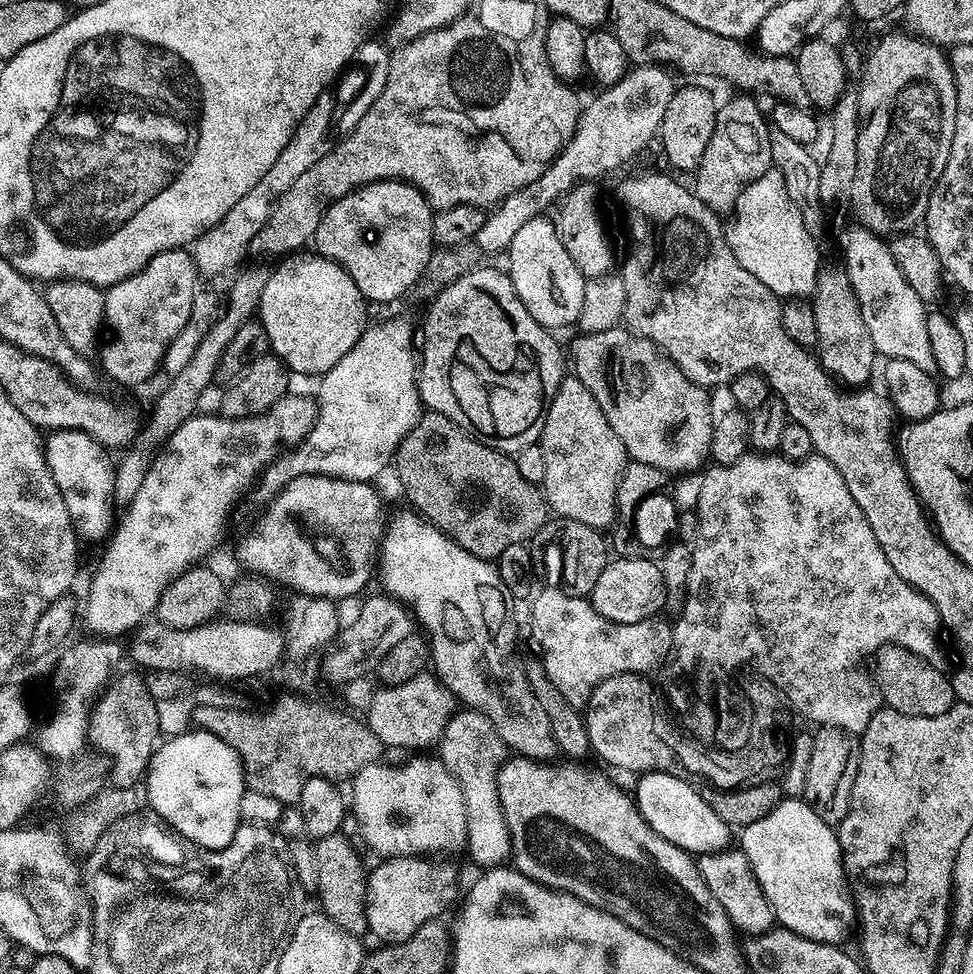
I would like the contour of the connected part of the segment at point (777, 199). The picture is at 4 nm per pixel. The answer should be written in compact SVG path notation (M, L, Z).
M769 168L766 174L762 174L762 178L744 185L730 209L730 215L732 217L726 220L724 229L730 250L734 250L734 258L738 258L740 265L750 270L750 274L754 274L754 278L758 278L762 286L766 286L775 296L781 298L808 298L815 293L816 277L822 271L820 252L816 249L818 242L806 232L802 214L798 206L790 200L786 183L777 168Z

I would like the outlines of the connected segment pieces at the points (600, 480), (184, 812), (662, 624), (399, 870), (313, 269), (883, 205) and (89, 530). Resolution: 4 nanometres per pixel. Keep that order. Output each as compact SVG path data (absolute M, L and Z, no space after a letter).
M565 375L558 386L538 443L546 457L542 491L549 509L565 520L582 522L597 530L607 529L607 524L609 527L616 519L618 486L630 457L618 434L610 430L602 406L598 406L594 394L582 386L576 375Z
M203 730L165 739L148 764L147 807L149 804L177 837L200 848L219 850L230 846L242 823L240 803L245 791L242 762L236 751L222 738Z
M541 587L531 597L532 636L536 639L537 646L540 647L539 655L544 661L544 669L550 682L554 682L558 690L562 690L562 694L575 708L583 709L587 705L592 692L604 676L612 675L612 672L621 672L624 669L650 668L652 664L660 660L660 656L664 655L665 649L668 648L668 639L671 638L667 619L655 615L649 619L648 624L610 622L610 618L602 618L602 614L594 610L591 599L571 596L564 592L563 587L555 587L544 589Z
M389 856L379 861L381 864L376 869L368 872L368 885L366 886L366 920L368 922L368 932L376 935L380 942L384 944L397 944L406 938L410 938L410 934L414 934L418 930L418 926L426 926L426 922L431 920L439 920L445 914L444 911L451 906L456 900L456 868L448 861L448 858L429 858L423 856Z
M304 250L299 254L289 254L277 263L280 265L276 269L273 267L269 271L266 290L262 290L258 319L268 335L269 349L283 362L289 373L296 375L297 372L300 376L319 378L335 364L342 362L342 358L350 354L358 338L362 338L364 329L370 324L369 305L358 286L354 286L354 278L350 278L350 274L342 270L342 266L322 255L309 252Z
M888 32L873 46L858 87L858 170L850 200L853 200L852 208L860 219L857 221L877 234L904 233L923 221L932 188L942 170L946 170L946 158L950 158L950 146L954 142L956 79L949 57L941 45L908 32Z
M52 430L42 447L54 482L66 502L66 510L72 519L72 527L81 537L98 538L112 526L110 516L114 513L112 503L113 461L104 445L78 430Z

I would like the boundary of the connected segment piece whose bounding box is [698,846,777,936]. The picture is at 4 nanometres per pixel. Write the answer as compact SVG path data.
M729 846L719 852L705 852L699 857L700 877L710 886L710 894L718 898L718 906L726 910L728 921L733 929L744 931L748 936L757 936L777 927L776 915L766 898L762 894L762 886L758 886L758 878L739 847Z

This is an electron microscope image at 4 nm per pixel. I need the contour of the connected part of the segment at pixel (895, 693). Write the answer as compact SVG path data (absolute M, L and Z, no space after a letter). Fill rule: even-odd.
M888 644L874 657L874 679L880 685L880 699L887 707L907 716L937 716L946 714L957 703L949 673L943 672L931 660L914 654L901 644Z

